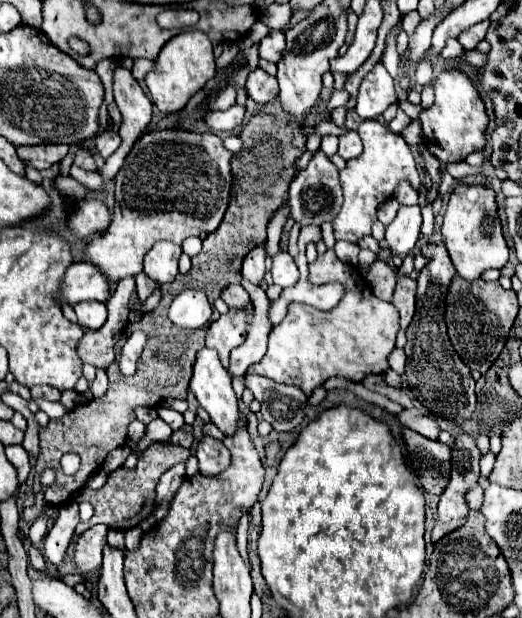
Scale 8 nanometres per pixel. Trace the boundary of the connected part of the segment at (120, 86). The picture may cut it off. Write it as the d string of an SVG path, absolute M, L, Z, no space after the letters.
M124 66L114 70L114 100L122 112L122 124L120 124L120 132L118 132L122 136L122 144L114 152L114 156L110 156L104 162L104 166L100 170L104 184L110 182L118 174L132 144L136 142L136 138L142 134L142 130L148 126L148 122L152 118L150 100L146 98L144 90L140 88L140 84L132 76L132 72Z

